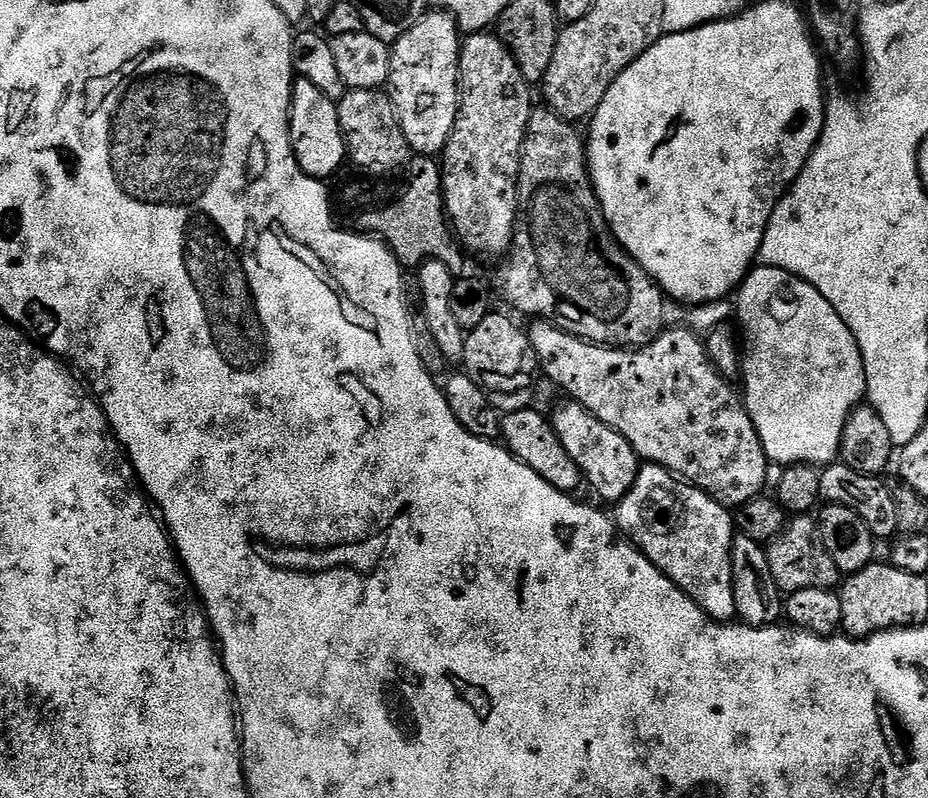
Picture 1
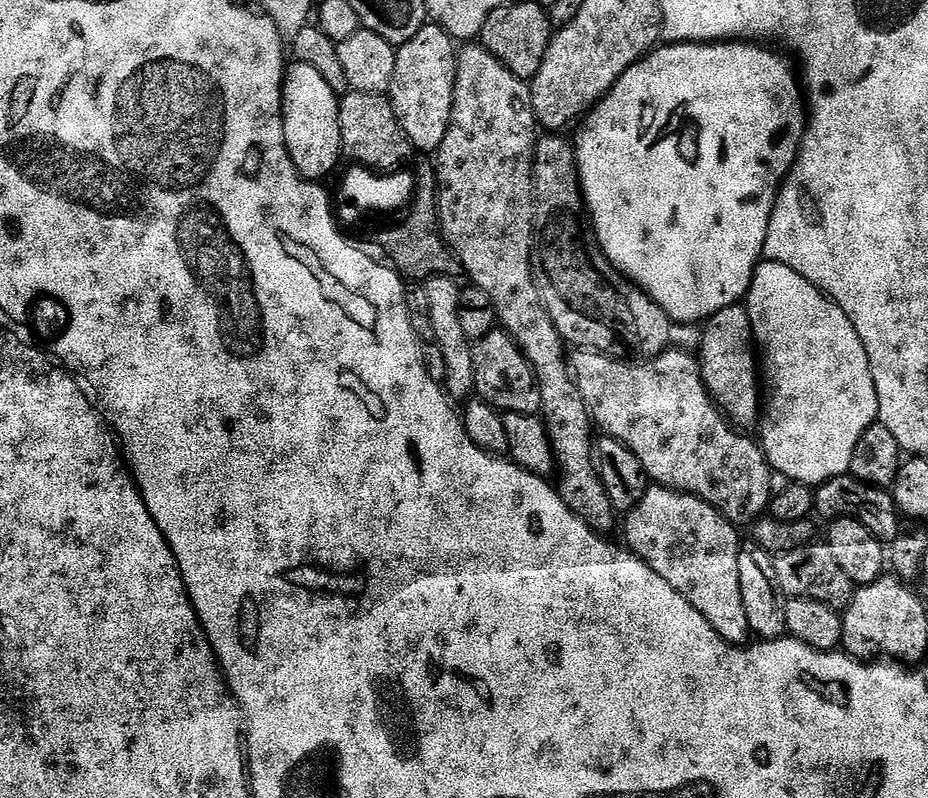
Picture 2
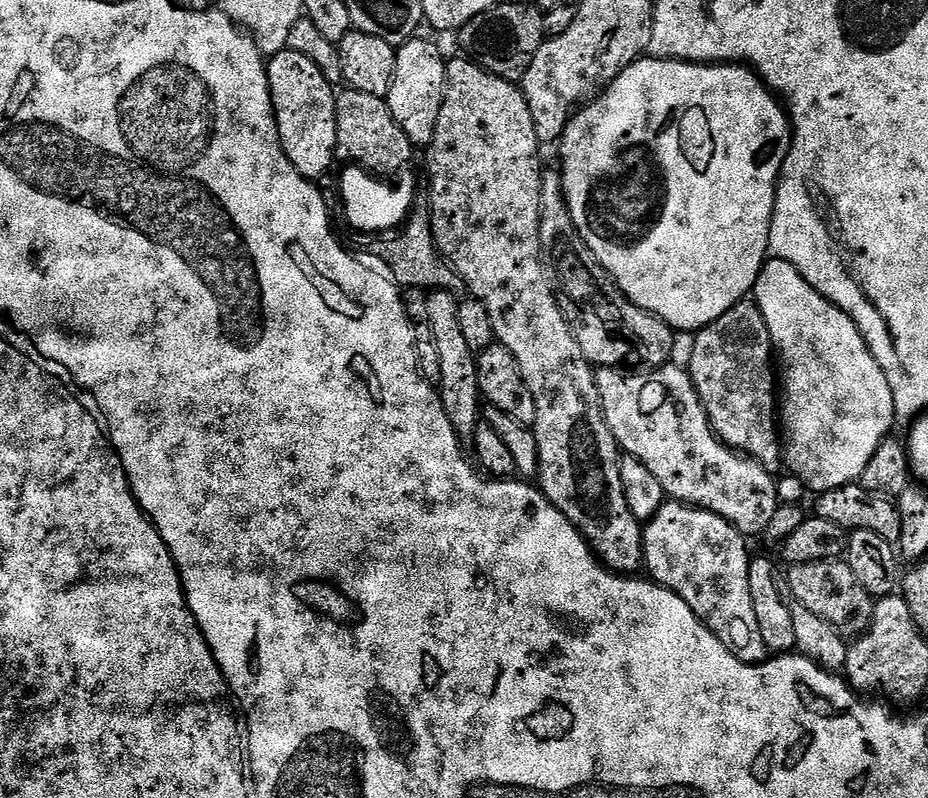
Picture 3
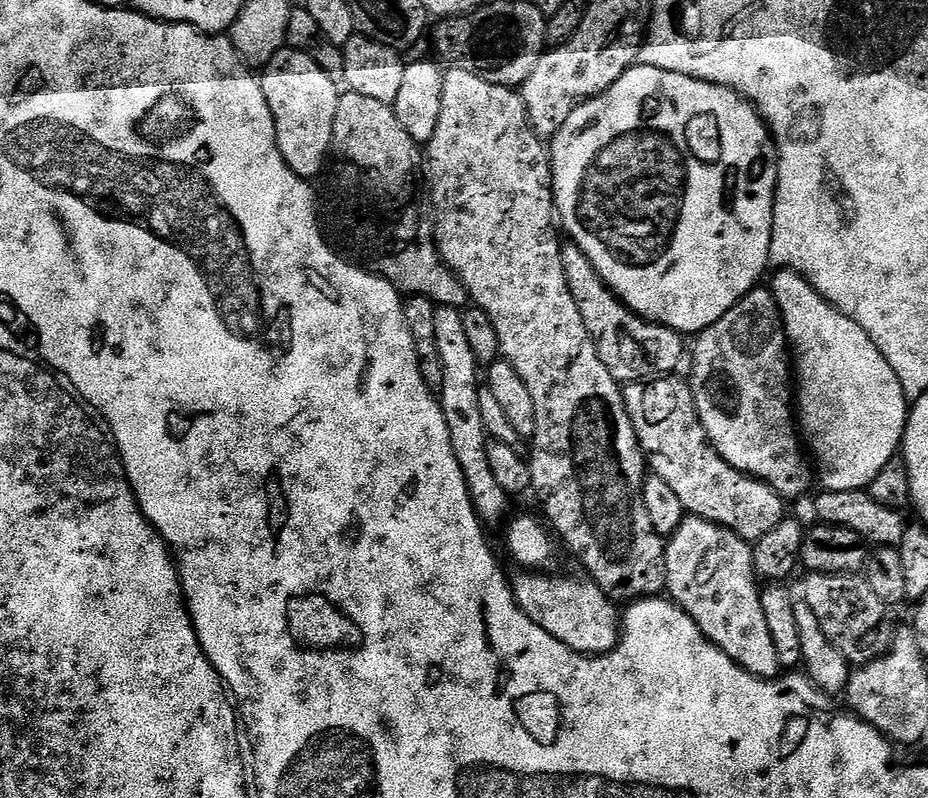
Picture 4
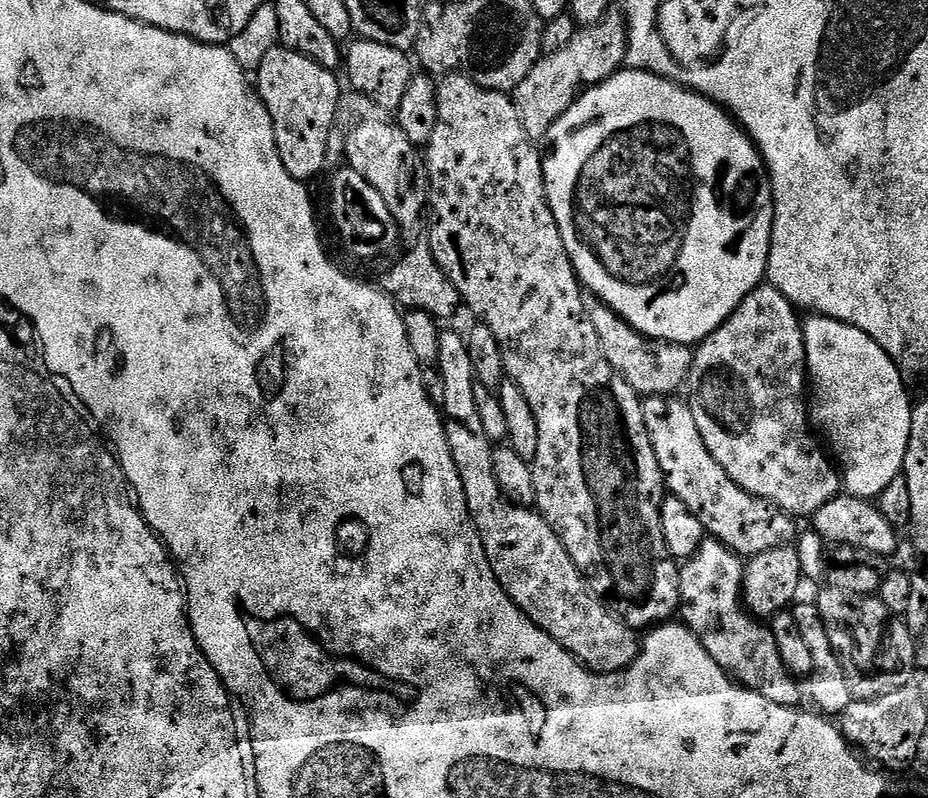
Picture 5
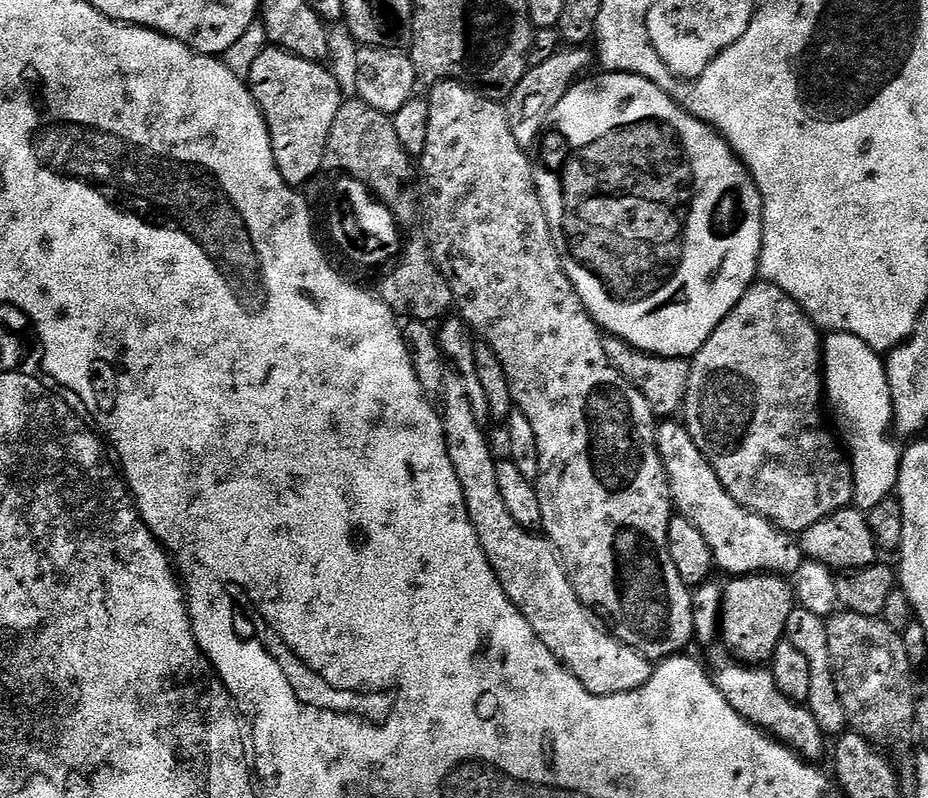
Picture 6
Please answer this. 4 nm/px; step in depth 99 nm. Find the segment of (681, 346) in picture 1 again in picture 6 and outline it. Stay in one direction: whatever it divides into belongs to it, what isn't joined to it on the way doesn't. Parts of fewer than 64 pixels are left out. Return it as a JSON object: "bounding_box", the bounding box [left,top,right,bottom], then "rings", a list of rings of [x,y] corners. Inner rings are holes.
{"bounding_box":[656,419,806,577],"rings":[[[665,419],[657,427],[656,441],[668,475],[675,511],[690,518],[690,522],[702,530],[706,542],[710,542],[712,559],[717,569],[732,572],[728,574],[733,577],[758,574],[763,570],[780,574],[795,574],[799,570],[800,564],[806,559],[799,539],[765,516],[739,504],[726,490],[726,486],[722,486],[714,466],[710,466],[702,450],[698,450],[694,438],[679,419]]]}

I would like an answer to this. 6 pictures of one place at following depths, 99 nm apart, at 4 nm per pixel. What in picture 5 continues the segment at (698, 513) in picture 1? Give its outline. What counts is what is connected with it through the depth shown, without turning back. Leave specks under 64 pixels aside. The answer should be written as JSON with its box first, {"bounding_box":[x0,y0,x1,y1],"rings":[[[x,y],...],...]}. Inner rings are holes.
{"bounding_box":[678,538,802,708],"rings":[[[706,538],[701,546],[692,556],[692,559],[685,560],[679,565],[680,570],[680,606],[678,609],[679,619],[682,621],[685,628],[689,628],[694,635],[698,638],[698,642],[702,642],[702,646],[706,650],[706,654],[710,654],[710,658],[714,658],[714,662],[718,662],[718,666],[722,666],[722,670],[726,675],[732,677],[736,683],[741,684],[742,687],[748,688],[752,692],[762,694],[762,698],[766,698],[770,702],[775,704],[782,704],[784,706],[790,706],[791,708],[797,707],[801,703],[800,692],[802,696],[802,688],[798,685],[797,677],[790,674],[790,670],[786,670],[786,665],[782,663],[782,657],[778,654],[778,642],[774,642],[774,634],[771,627],[767,623],[761,622],[757,617],[753,616],[747,608],[744,607],[744,601],[742,599],[742,593],[744,591],[744,566],[745,561],[736,553],[731,552],[729,548],[722,542]]]}

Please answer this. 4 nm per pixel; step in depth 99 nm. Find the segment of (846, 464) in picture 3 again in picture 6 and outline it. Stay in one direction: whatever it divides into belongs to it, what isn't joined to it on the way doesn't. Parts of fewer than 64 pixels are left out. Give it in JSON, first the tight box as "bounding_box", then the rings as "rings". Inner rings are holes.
{"bounding_box":[822,333,902,514],"rings":[[[827,333],[822,347],[826,404],[836,415],[839,435],[850,457],[855,507],[867,514],[871,508],[878,506],[878,502],[889,499],[895,493],[900,480],[902,448],[896,445],[897,437],[894,435],[894,402],[888,369],[881,353],[866,346],[862,338],[854,338],[854,334]]]}

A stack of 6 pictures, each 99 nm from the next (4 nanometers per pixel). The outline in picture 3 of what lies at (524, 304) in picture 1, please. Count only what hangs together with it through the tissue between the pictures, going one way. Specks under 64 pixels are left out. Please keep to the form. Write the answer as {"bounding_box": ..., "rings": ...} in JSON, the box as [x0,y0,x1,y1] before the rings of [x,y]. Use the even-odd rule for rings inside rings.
{"bounding_box":[540,171,676,374],"rings":[[[559,171],[544,172],[540,204],[540,240],[545,249],[552,248],[552,256],[556,259],[556,272],[554,268],[556,297],[572,328],[574,338],[578,338],[578,344],[582,346],[582,352],[589,364],[596,368],[618,368],[625,374],[647,374],[663,368],[671,361],[676,332],[665,320],[658,319],[653,312],[634,306],[634,302],[630,302],[630,298],[622,294],[622,290],[602,266],[602,262],[594,258],[590,246],[586,246],[582,234],[578,234],[574,226],[574,218],[570,218],[570,210],[564,197],[564,181]]]}

